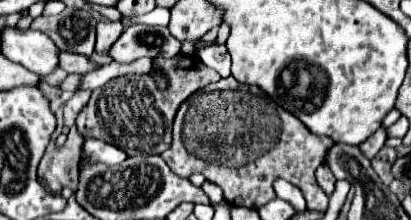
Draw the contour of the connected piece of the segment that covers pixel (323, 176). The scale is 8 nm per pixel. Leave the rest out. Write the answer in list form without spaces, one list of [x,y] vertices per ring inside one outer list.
[[[319,166],[317,168],[317,182],[327,194],[331,194],[333,186],[335,186],[335,176],[331,174],[331,170],[327,166]]]

